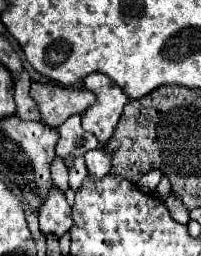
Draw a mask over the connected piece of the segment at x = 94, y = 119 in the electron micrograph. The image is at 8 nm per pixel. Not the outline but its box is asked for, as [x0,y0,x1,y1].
[81,72,129,146]

